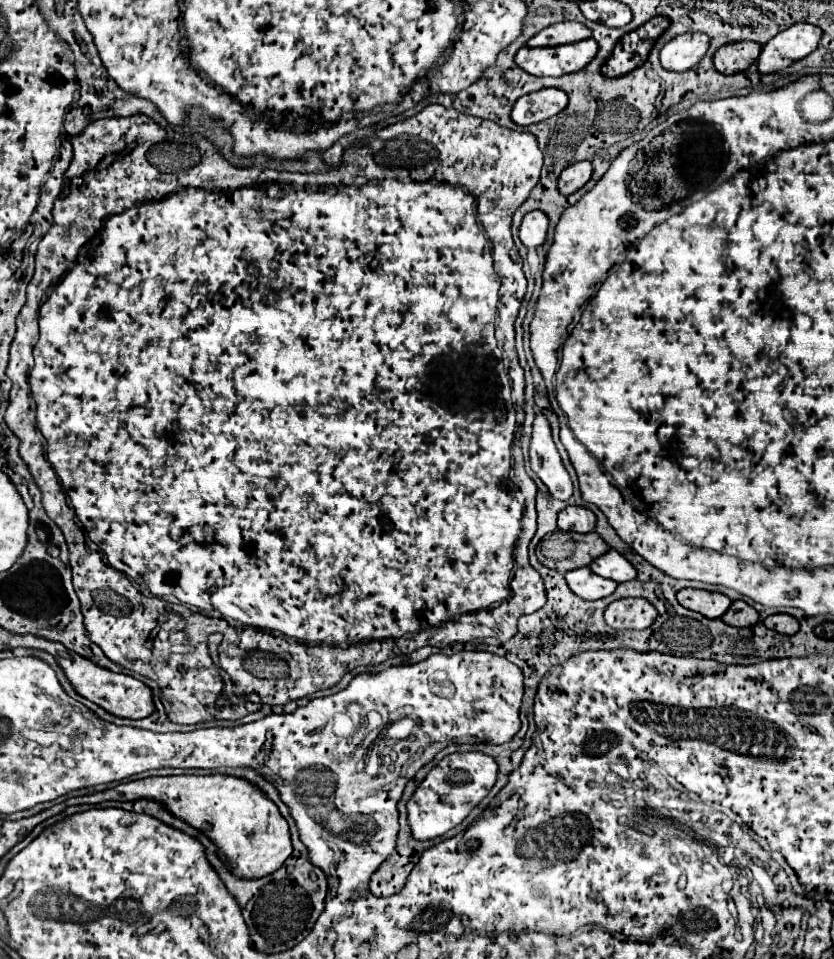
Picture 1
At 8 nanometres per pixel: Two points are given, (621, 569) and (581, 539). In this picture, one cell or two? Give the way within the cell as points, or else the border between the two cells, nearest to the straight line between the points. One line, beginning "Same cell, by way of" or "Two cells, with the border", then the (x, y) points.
Two cells, with the border (589, 566), (598, 556), (606, 554), (606, 552), (608, 552), (610, 548)

